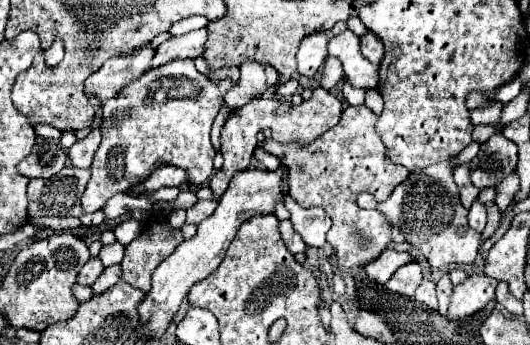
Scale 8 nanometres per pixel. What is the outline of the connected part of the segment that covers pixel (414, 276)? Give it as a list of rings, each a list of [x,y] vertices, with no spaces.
[[[410,262],[394,272],[394,276],[386,282],[386,290],[404,294],[404,296],[414,296],[416,288],[422,282],[422,270],[418,262]]]

